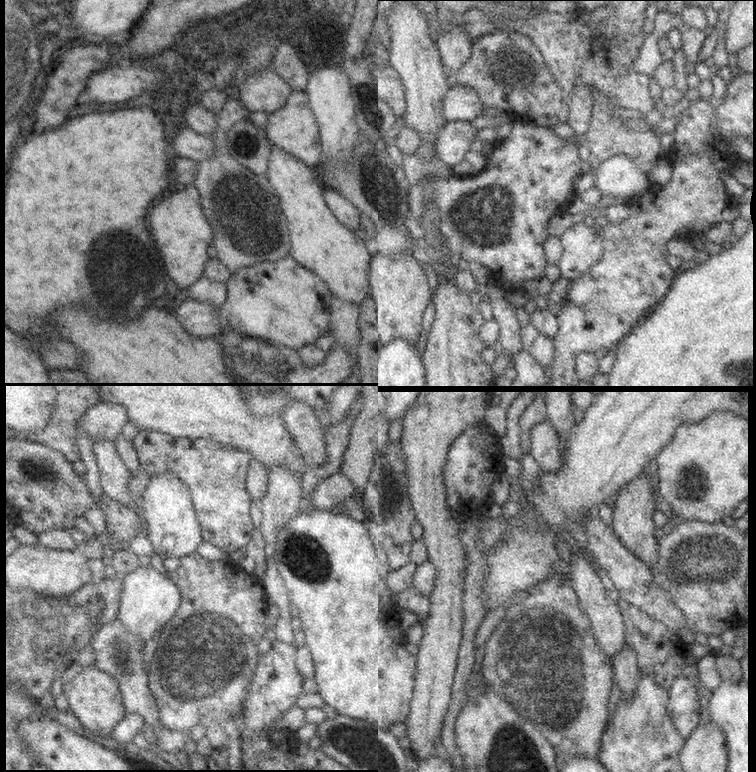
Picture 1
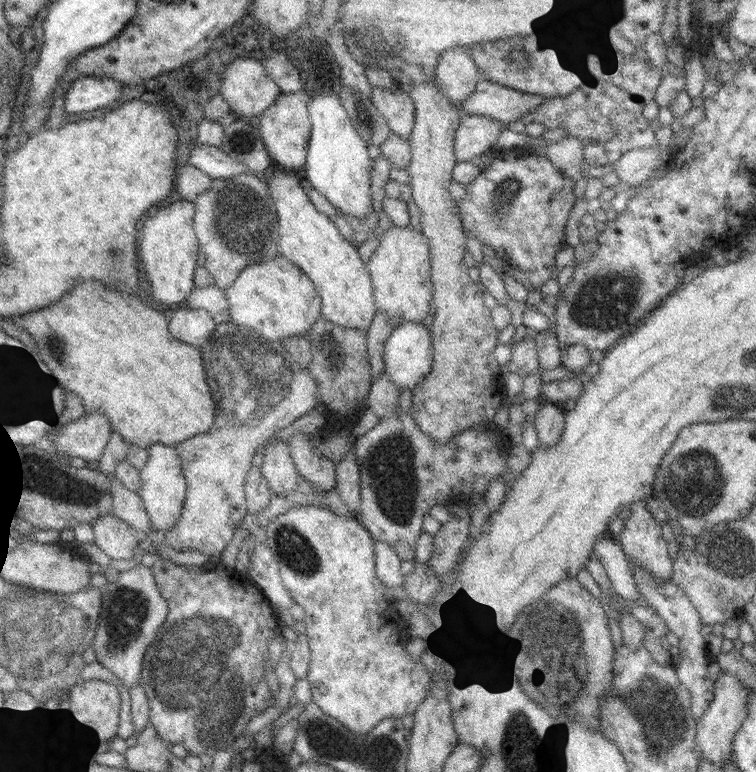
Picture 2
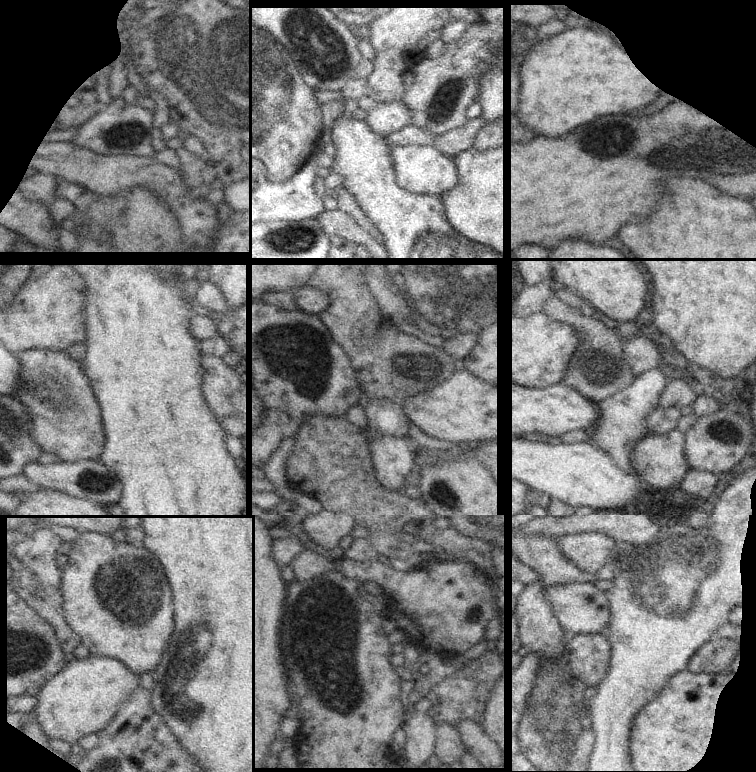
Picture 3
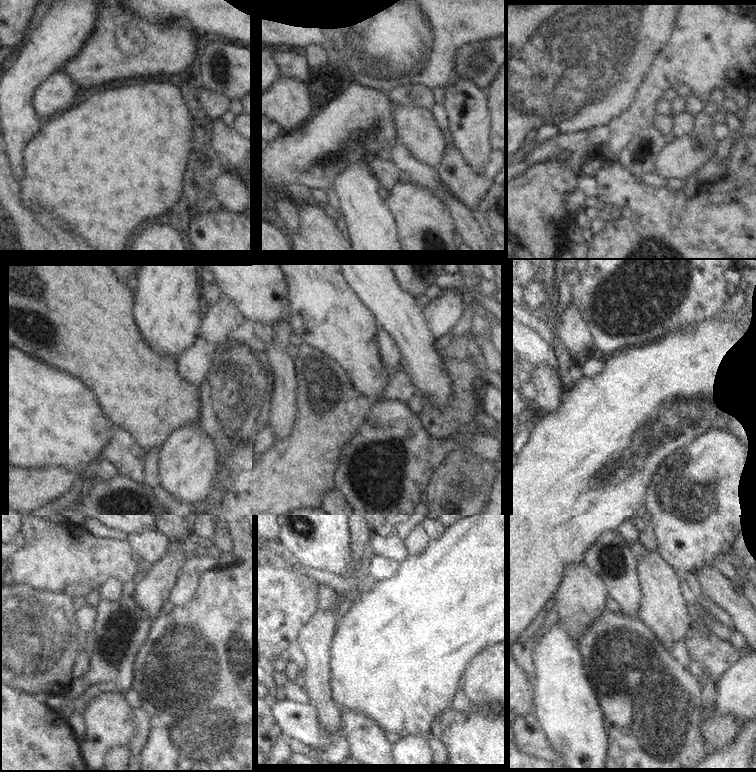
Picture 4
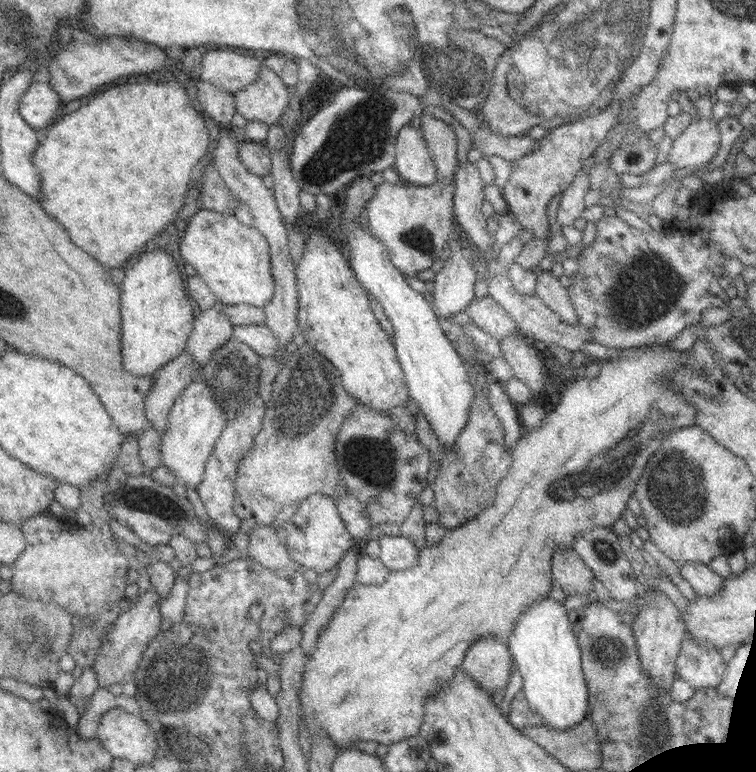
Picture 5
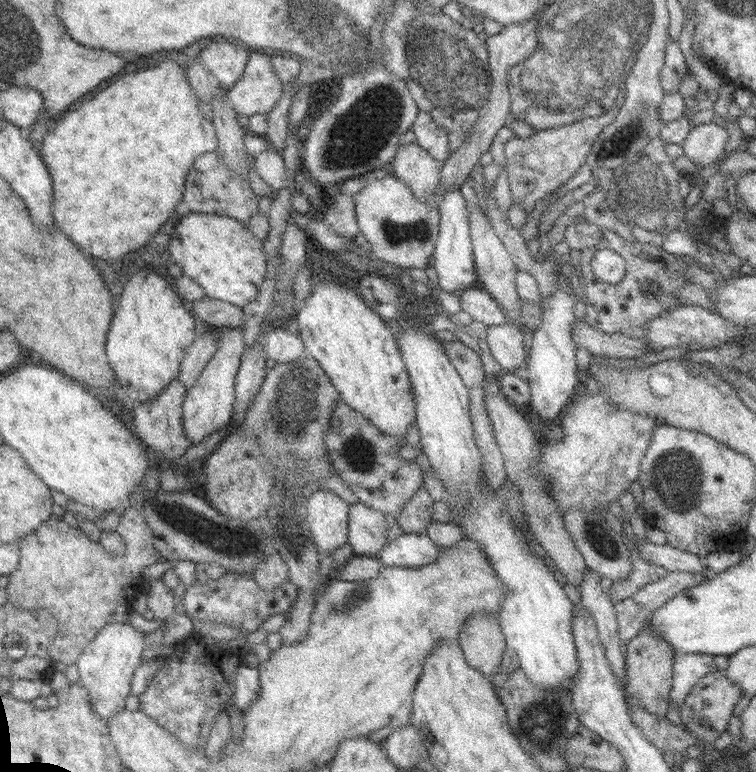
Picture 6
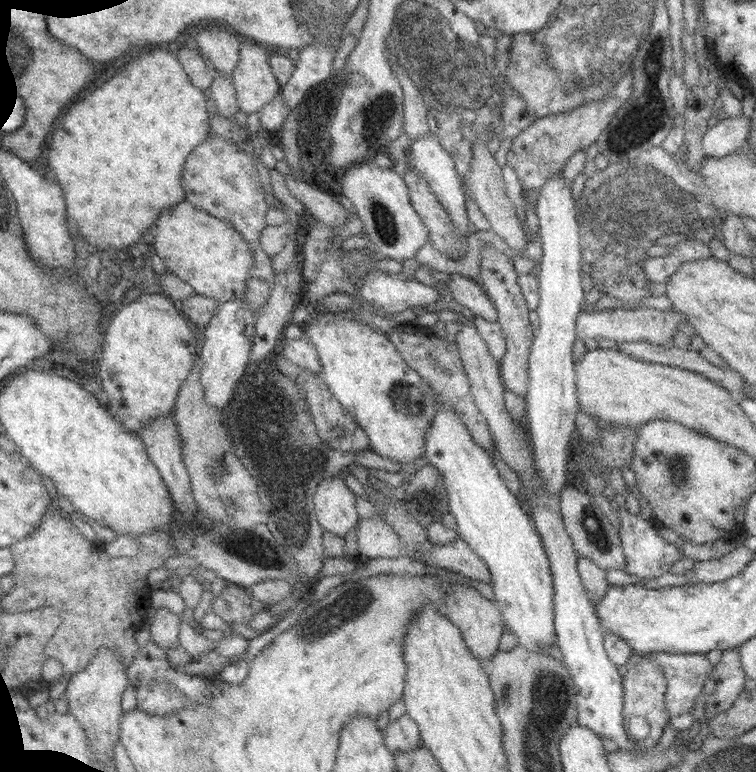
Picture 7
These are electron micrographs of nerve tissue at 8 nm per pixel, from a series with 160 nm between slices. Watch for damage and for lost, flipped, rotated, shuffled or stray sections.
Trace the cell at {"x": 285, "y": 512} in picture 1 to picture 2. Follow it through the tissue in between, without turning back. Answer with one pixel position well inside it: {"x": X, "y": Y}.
{"x": 277, "y": 465}

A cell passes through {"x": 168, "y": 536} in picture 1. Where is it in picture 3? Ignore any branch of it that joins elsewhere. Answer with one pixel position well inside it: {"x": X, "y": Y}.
{"x": 423, "y": 172}

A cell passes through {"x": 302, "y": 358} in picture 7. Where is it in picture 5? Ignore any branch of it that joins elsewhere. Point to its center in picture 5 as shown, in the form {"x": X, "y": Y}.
{"x": 258, "y": 337}

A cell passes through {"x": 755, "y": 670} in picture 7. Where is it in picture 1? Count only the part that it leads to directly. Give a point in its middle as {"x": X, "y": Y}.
{"x": 704, "y": 757}

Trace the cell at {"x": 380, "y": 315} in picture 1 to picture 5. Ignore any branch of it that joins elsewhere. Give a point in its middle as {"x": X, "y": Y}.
{"x": 414, "y": 223}

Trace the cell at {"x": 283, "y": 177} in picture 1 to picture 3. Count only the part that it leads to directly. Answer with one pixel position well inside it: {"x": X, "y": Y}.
{"x": 464, "y": 407}

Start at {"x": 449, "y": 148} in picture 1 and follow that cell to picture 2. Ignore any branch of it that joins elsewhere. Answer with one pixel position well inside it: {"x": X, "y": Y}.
{"x": 477, "y": 134}

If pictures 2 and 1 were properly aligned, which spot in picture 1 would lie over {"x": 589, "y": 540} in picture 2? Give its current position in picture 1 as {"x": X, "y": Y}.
{"x": 580, "y": 545}

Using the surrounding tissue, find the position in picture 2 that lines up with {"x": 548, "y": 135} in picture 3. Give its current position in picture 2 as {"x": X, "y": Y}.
{"x": 74, "y": 392}

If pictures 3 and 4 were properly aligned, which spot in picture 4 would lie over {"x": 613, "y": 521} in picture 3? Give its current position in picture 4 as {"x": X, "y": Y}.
{"x": 375, "y": 113}

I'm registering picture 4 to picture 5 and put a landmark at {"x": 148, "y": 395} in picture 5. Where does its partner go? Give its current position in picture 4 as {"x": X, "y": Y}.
{"x": 157, "y": 403}

